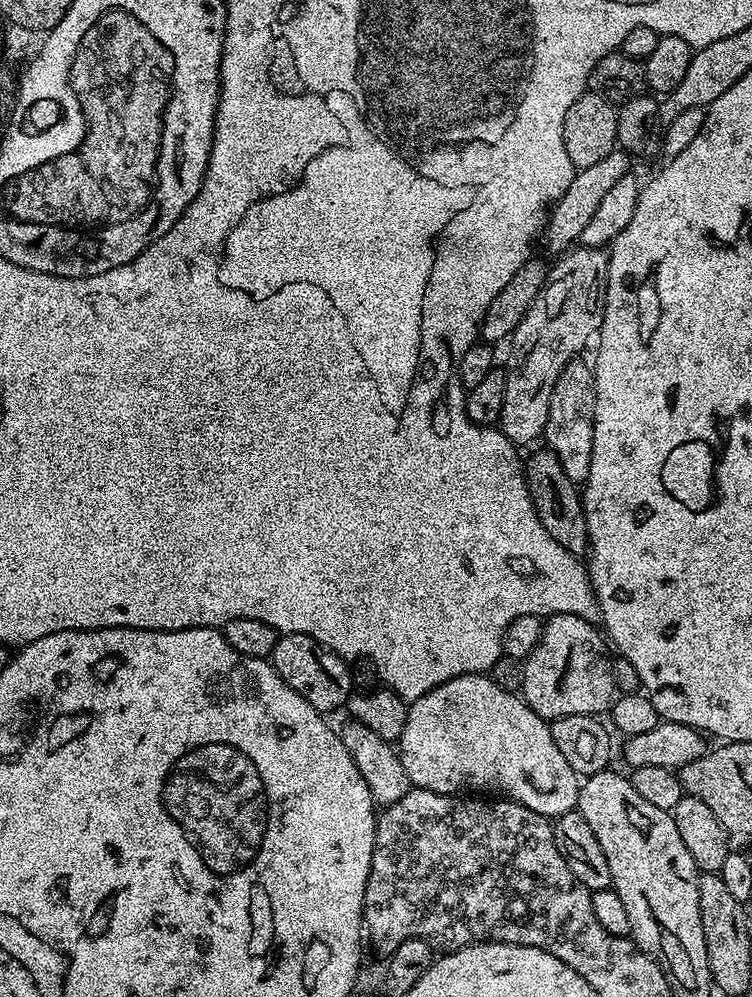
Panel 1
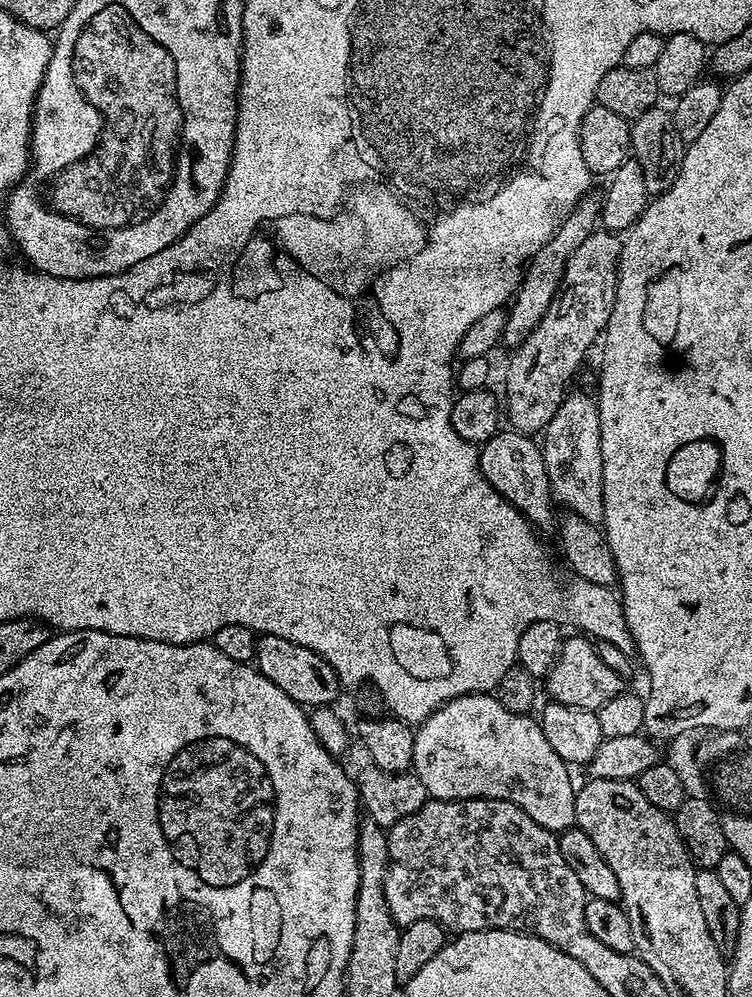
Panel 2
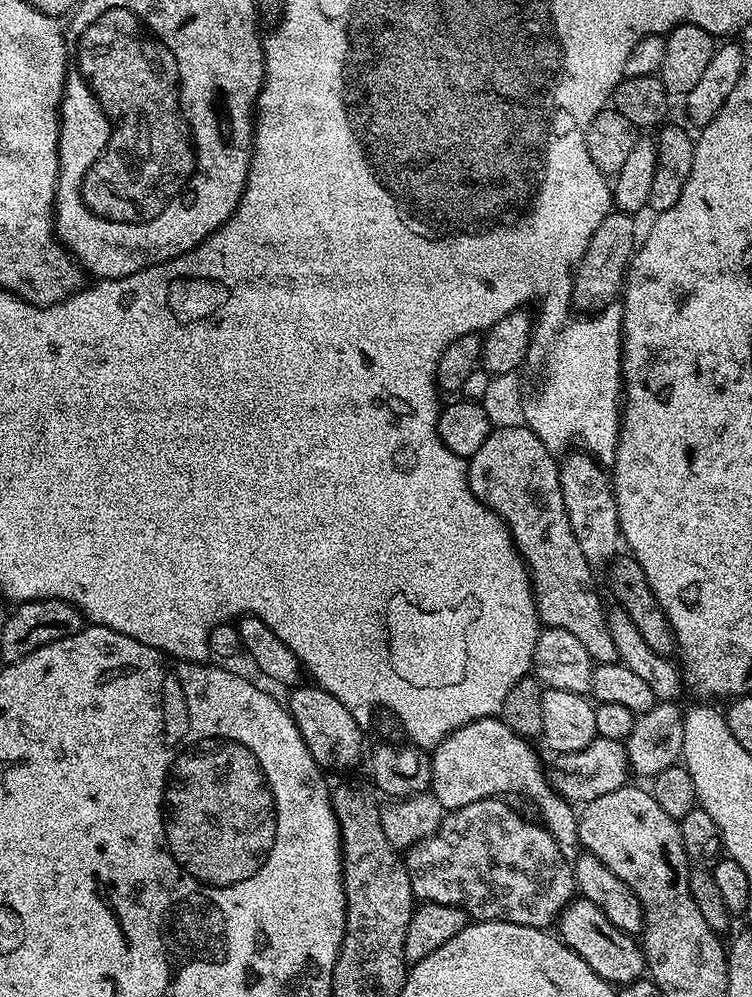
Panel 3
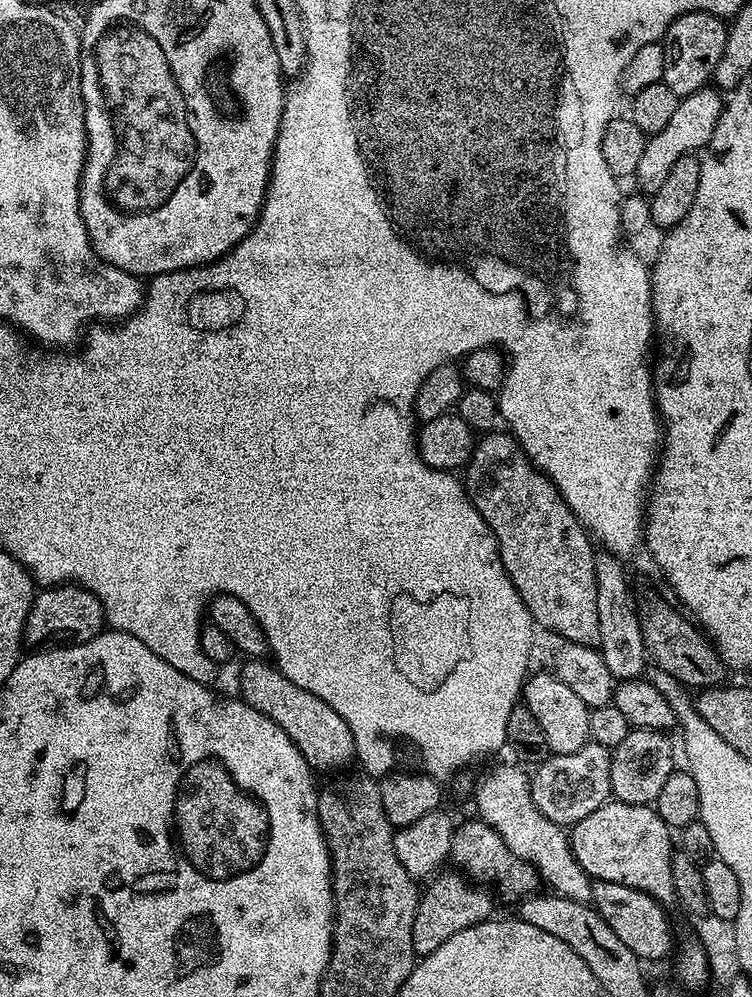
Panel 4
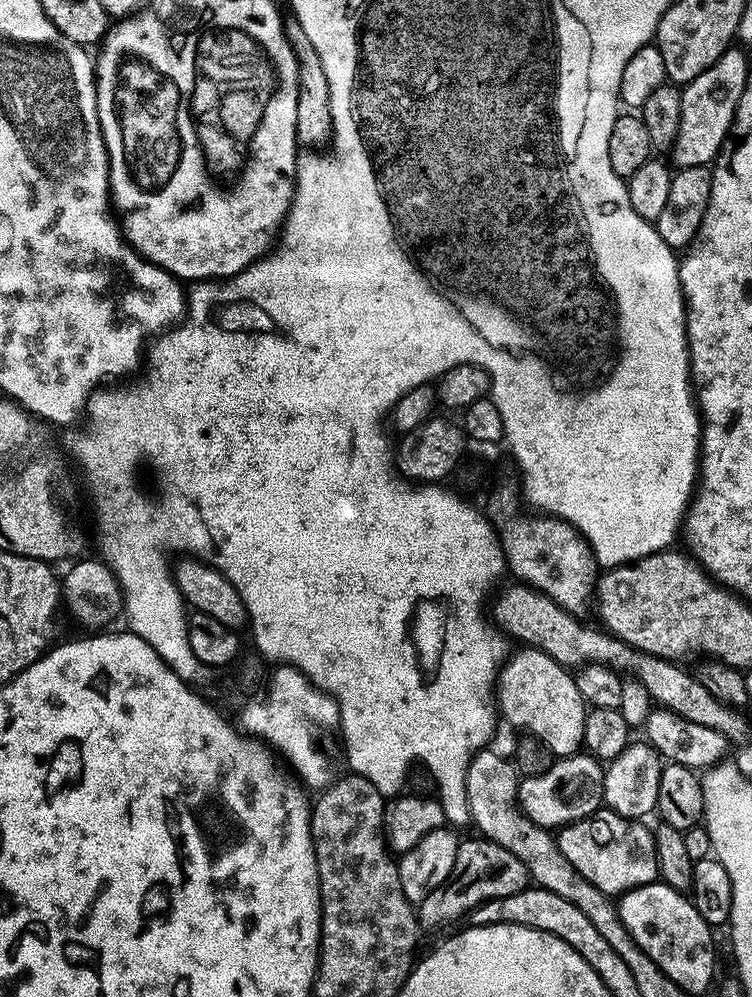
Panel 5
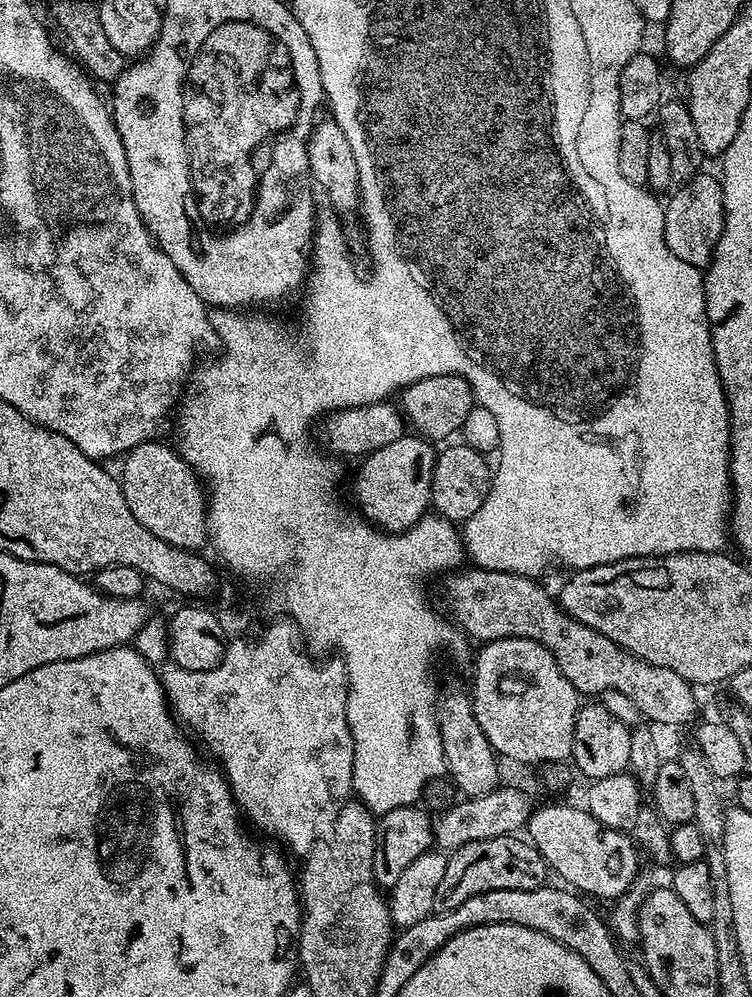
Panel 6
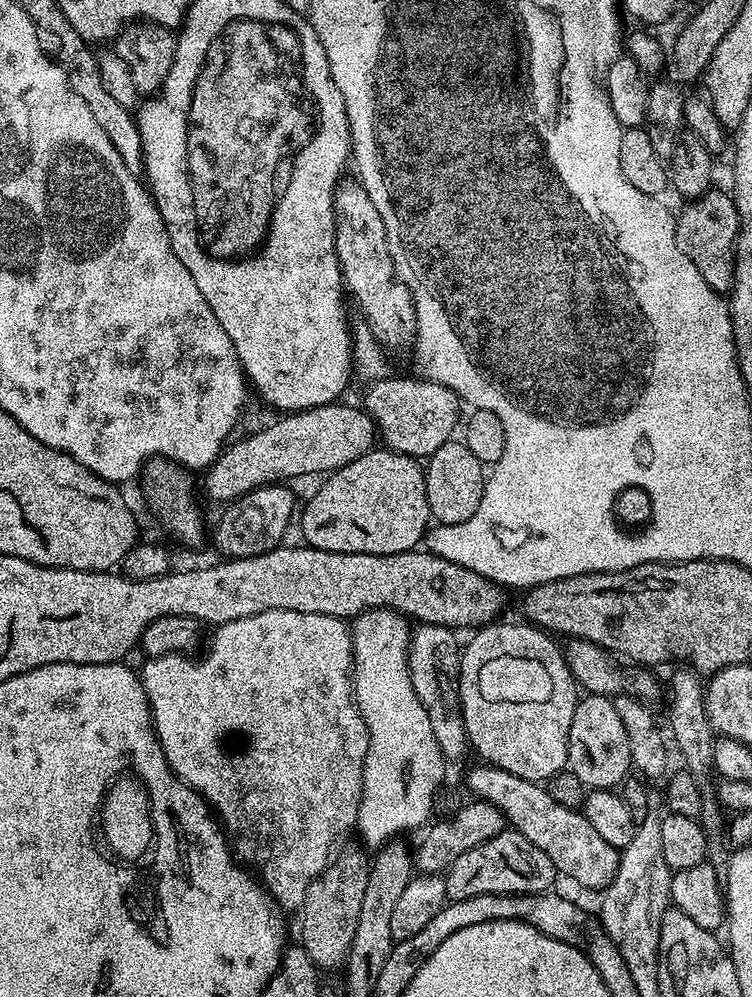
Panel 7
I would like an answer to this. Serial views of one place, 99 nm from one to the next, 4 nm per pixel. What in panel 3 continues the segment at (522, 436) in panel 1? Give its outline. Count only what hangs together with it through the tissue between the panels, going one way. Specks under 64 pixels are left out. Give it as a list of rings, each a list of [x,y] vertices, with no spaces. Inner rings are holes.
[[[613,210],[606,218],[602,218],[602,226],[598,226],[598,230],[594,230],[582,258],[576,263],[572,277],[572,298],[577,309],[599,310],[621,295],[628,266],[638,244],[638,232],[636,236],[636,224],[632,220],[635,219],[629,213]]]

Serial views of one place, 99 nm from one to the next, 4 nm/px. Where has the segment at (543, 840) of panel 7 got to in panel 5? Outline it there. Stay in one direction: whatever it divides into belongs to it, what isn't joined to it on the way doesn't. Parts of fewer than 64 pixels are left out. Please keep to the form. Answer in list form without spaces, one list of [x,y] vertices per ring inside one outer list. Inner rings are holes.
[[[597,810],[591,812],[586,818],[576,820],[572,824],[565,824],[559,829],[556,844],[566,856],[566,862],[570,862],[570,866],[574,866],[574,870],[578,870],[578,874],[582,874],[586,882],[598,886],[598,890],[613,898],[619,897],[632,888],[651,884],[660,875],[656,862],[656,839],[652,837],[651,827],[647,823],[622,818],[607,810]]]

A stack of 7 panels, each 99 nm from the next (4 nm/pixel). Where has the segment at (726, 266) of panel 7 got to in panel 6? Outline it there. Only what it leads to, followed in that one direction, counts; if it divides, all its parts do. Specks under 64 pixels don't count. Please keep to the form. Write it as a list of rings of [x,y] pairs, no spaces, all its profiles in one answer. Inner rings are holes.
[[[697,174],[683,181],[664,204],[664,237],[666,246],[690,266],[704,270],[712,260],[724,229],[724,185],[712,176]]]

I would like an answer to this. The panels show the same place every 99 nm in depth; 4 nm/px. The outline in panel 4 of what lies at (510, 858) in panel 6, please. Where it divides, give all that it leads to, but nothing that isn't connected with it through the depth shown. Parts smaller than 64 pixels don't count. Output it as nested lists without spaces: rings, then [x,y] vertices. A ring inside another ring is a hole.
[[[456,870],[451,871],[437,875],[427,885],[429,888],[420,892],[420,901],[414,914],[414,930],[410,930],[410,938],[414,938],[417,957],[423,958],[434,954],[434,950],[438,950],[442,942],[454,938],[454,934],[470,930],[470,926],[478,926],[493,915],[492,896],[488,893],[491,891],[473,882],[467,875]]]

